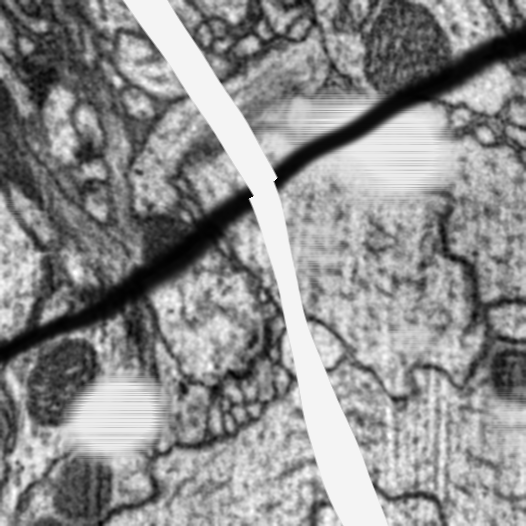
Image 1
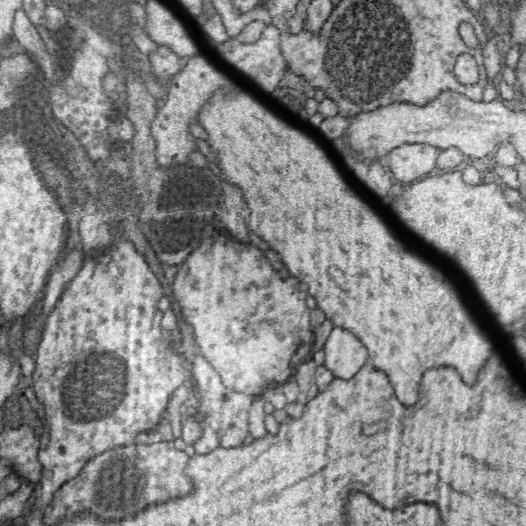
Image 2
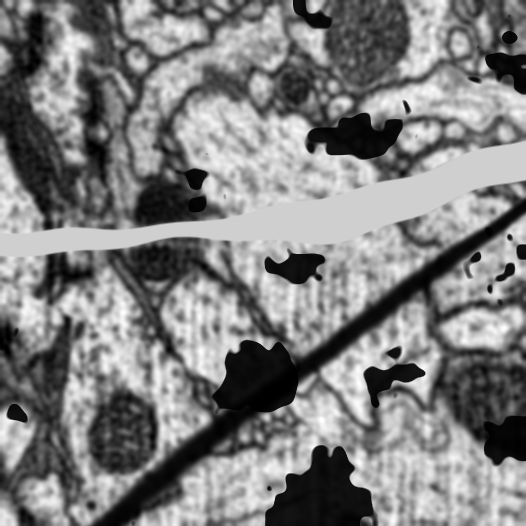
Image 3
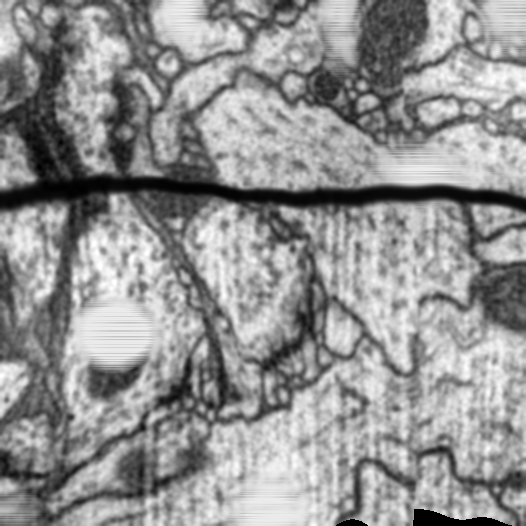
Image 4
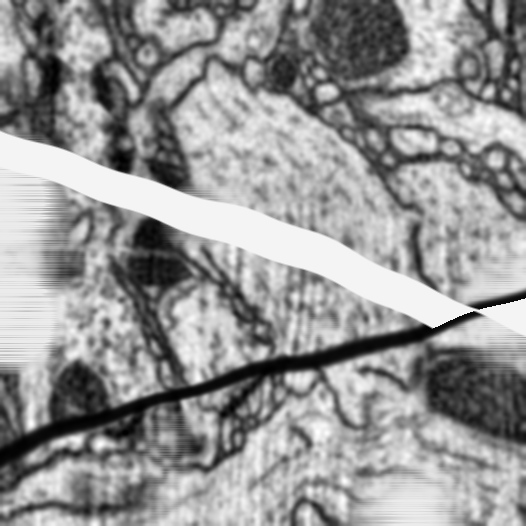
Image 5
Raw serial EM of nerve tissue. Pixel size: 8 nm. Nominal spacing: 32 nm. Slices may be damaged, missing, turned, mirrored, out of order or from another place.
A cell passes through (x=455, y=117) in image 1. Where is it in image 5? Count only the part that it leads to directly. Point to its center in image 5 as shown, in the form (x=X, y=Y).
(x=451, y=149)

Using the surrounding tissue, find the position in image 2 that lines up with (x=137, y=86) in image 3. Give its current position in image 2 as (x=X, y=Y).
(x=165, y=84)

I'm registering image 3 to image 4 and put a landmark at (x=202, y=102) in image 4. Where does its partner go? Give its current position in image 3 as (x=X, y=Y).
(x=175, y=103)

